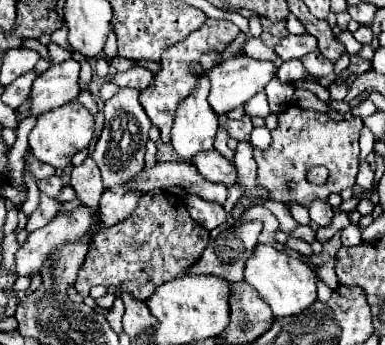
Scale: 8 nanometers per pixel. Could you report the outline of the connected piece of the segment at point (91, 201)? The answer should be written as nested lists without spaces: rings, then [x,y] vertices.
[[[87,157],[83,165],[73,167],[71,187],[75,189],[81,205],[89,207],[95,213],[97,207],[99,207],[99,195],[103,193],[105,187],[101,183],[99,169],[95,167],[95,161],[91,157]]]

